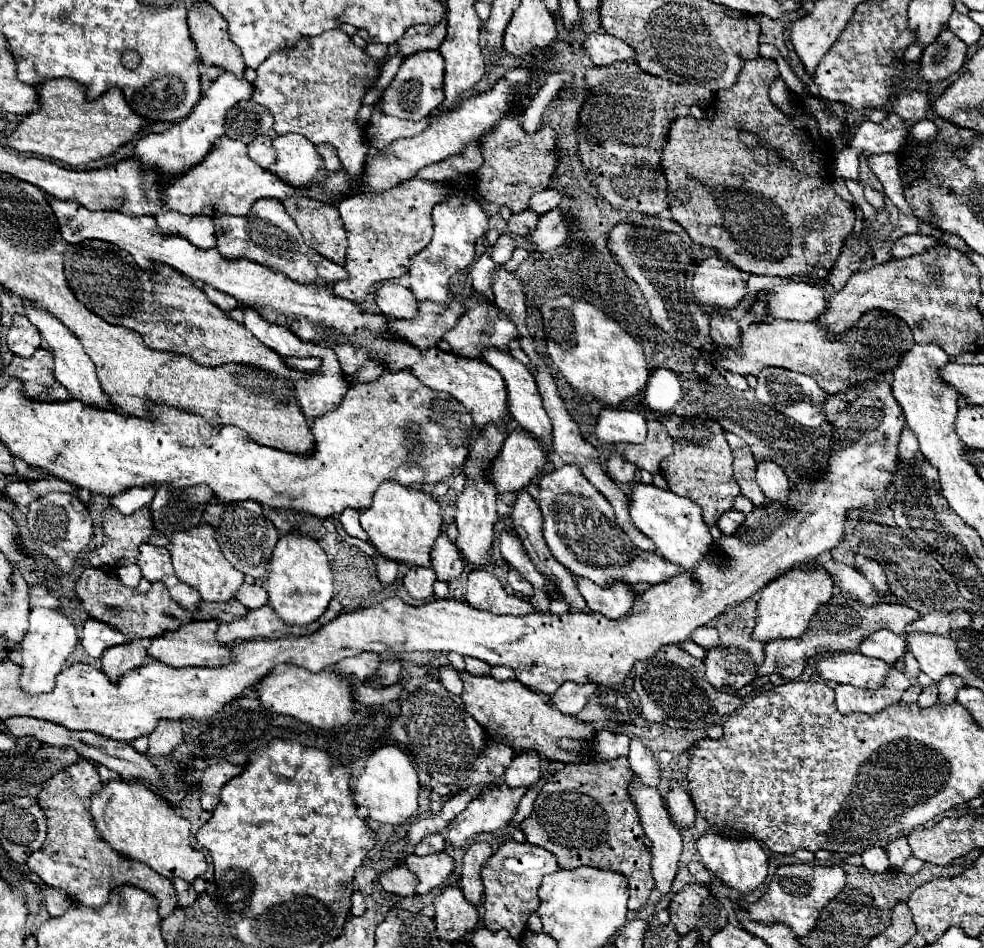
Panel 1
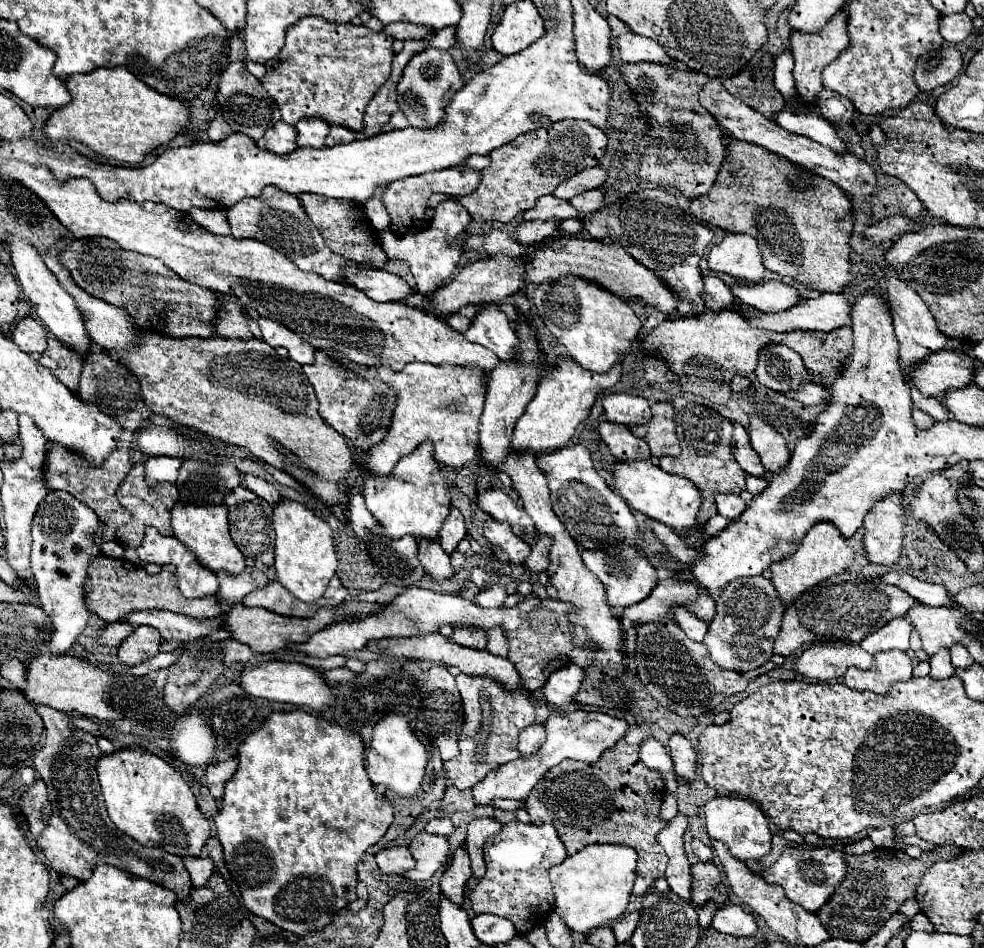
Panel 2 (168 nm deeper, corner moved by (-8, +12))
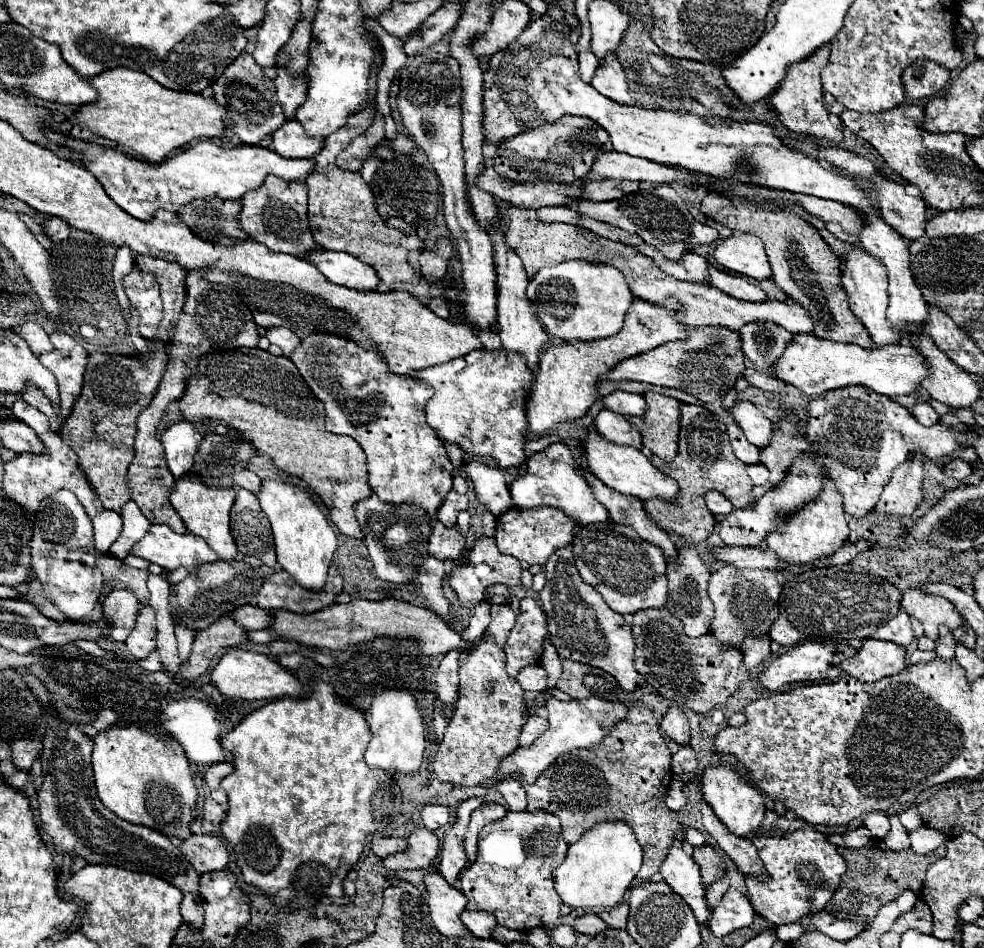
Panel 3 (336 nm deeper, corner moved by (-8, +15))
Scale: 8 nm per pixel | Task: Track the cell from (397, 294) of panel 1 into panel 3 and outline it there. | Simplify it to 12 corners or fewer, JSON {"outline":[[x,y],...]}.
{"outline":[[327,249],[307,259],[327,281],[375,291],[379,277],[363,261]]}

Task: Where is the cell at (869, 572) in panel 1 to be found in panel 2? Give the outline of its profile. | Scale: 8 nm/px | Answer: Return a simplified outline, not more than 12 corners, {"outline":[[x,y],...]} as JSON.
{"outline":[[903,496],[879,500],[865,516],[871,564],[893,566],[903,542]]}

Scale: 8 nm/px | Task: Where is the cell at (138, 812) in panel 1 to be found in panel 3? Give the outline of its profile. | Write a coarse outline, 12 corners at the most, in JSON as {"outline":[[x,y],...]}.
{"outline":[[135,725],[93,739],[101,803],[191,837],[197,787],[183,747]]}

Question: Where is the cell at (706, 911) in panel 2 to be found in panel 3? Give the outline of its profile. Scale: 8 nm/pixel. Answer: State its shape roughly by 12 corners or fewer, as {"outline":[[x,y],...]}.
{"outline":[[719,877],[707,887],[707,903],[713,909],[729,889],[729,877]]}

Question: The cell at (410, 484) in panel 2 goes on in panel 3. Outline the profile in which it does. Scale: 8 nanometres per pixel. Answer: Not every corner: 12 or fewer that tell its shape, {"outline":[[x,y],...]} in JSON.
{"outline":[[311,333],[289,357],[385,503],[453,487],[433,389],[373,349]]}

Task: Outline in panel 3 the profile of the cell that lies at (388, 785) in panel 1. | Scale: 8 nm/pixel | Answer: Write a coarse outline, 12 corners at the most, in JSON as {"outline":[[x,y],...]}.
{"outline":[[411,693],[371,703],[367,765],[413,773],[425,725]]}

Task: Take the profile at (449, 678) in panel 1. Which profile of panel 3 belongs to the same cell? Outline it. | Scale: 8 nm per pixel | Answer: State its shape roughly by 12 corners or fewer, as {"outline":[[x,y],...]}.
{"outline":[[487,631],[463,659],[433,771],[475,787],[527,707]]}

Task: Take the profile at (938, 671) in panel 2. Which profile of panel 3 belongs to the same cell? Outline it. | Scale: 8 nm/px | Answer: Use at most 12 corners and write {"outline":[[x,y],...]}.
{"outline":[[939,627],[935,641],[937,657],[953,659],[955,639],[951,629]]}

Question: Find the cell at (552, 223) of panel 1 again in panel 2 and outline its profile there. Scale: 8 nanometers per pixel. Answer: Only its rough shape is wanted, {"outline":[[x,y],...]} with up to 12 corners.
{"outline":[[587,190],[569,200],[579,214],[601,208],[603,190]]}

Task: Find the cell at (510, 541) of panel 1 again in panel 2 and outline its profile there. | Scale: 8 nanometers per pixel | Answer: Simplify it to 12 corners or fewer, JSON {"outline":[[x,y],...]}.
{"outline":[[489,488],[475,504],[499,522],[523,530],[521,538],[535,544],[535,524],[503,490]]}

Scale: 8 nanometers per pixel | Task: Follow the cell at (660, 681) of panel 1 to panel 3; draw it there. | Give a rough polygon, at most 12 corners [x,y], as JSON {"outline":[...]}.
{"outline":[[667,609],[633,615],[635,667],[709,713],[749,679],[739,649],[691,639]]}

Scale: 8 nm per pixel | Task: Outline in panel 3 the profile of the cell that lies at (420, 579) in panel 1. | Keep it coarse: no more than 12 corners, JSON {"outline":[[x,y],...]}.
{"outline":[[431,523],[429,555],[459,559],[465,535],[457,525]]}

